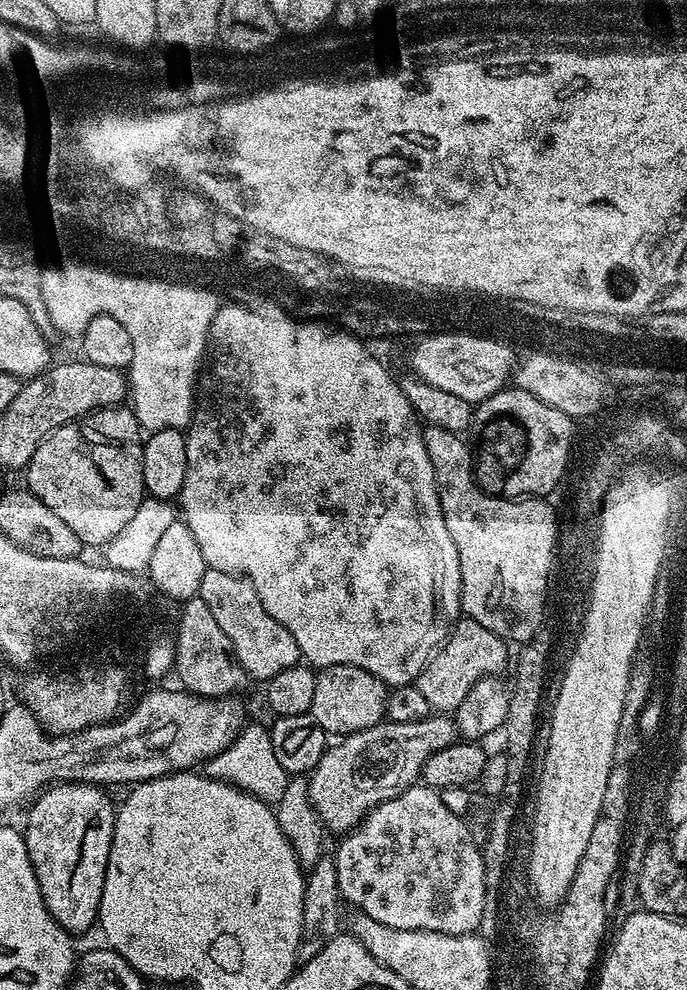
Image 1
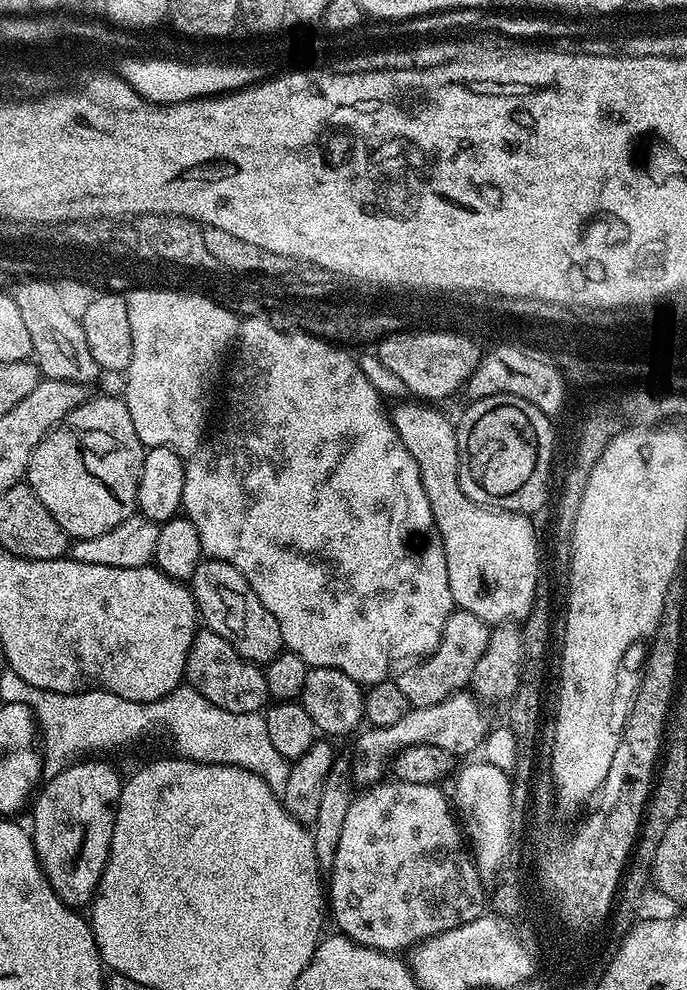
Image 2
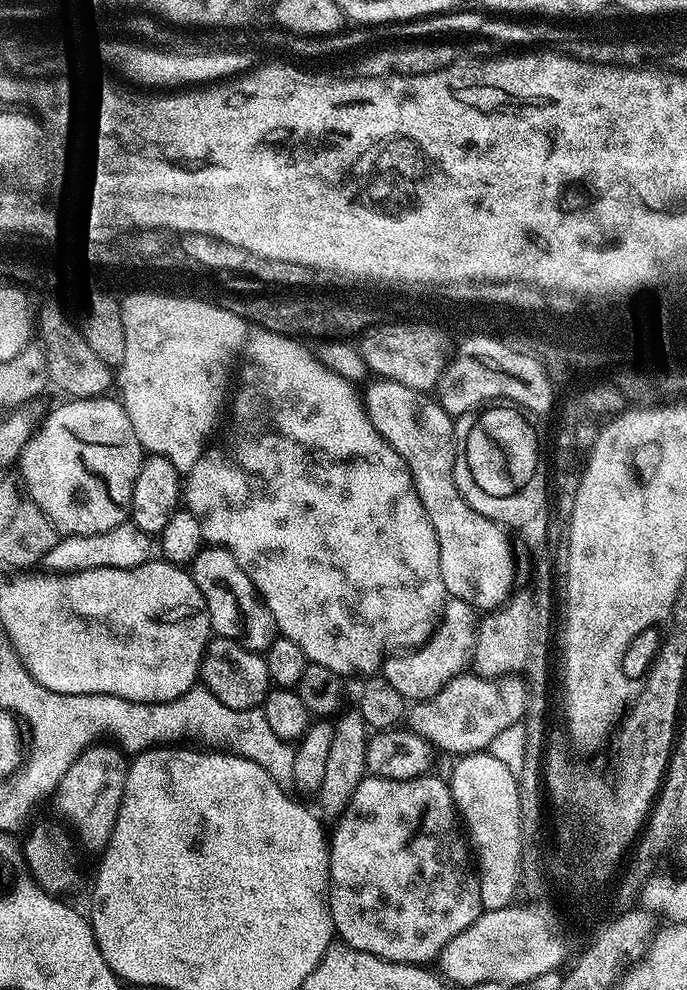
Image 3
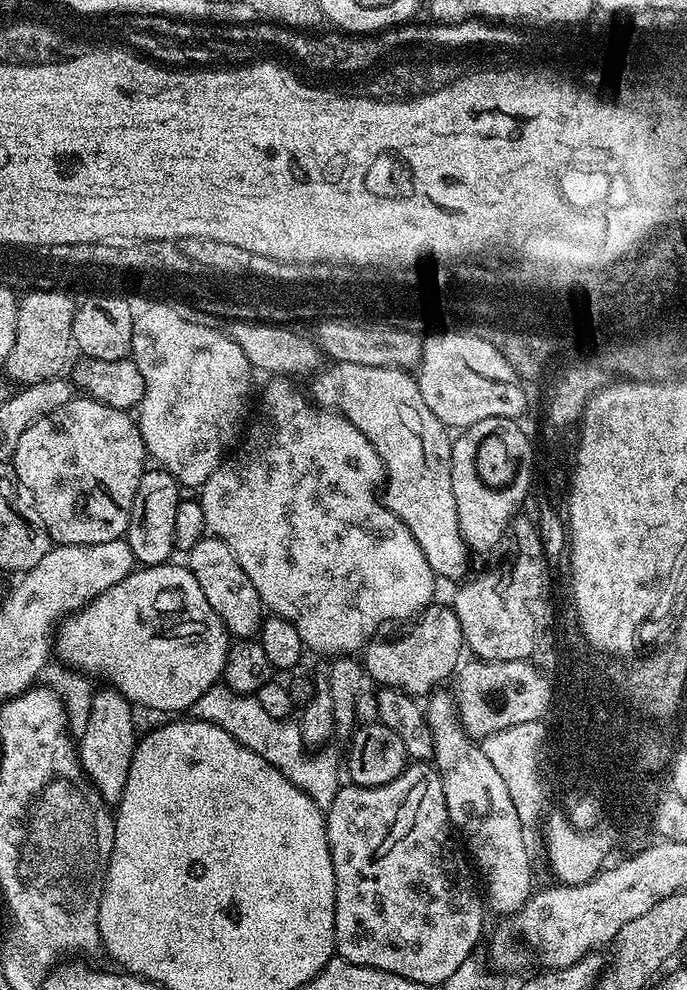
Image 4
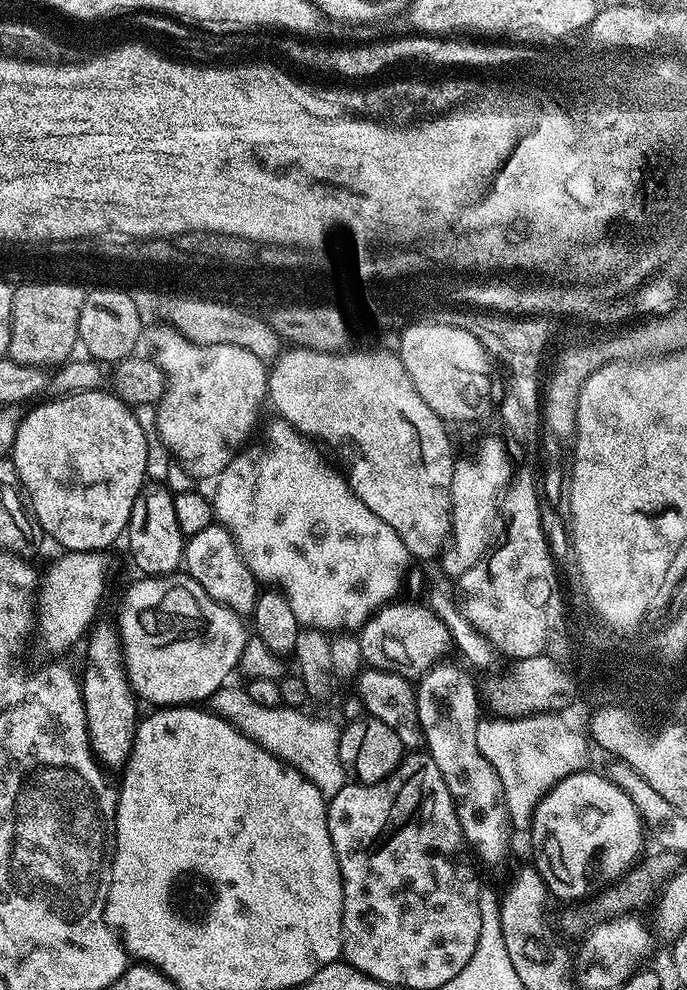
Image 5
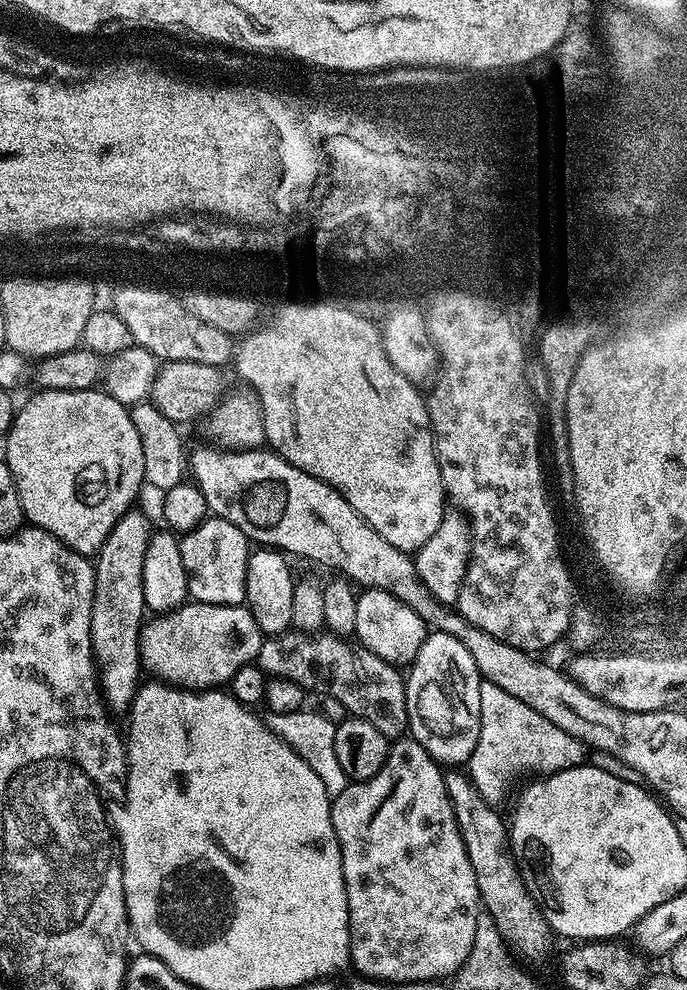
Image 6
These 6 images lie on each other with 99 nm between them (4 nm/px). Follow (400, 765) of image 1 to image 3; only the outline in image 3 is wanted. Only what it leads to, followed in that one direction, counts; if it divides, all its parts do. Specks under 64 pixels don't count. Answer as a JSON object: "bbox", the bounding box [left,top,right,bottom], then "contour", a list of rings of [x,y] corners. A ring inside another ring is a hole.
{"bbox":[406,674,528,758],"contour":[[[461,674],[446,682],[434,698],[413,703],[406,720],[411,731],[427,740],[433,749],[453,752],[453,757],[459,758],[470,752],[487,750],[502,730],[521,723],[527,711],[528,685],[519,675],[489,678]]]}

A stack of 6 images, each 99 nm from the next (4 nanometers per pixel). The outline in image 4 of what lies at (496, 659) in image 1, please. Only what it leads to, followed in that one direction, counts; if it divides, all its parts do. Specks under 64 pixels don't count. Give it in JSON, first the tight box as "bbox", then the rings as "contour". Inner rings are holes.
{"bbox":[362,602,466,698],"contour":[[[433,602],[420,613],[409,632],[397,640],[377,638],[363,649],[362,663],[367,679],[380,688],[397,688],[417,698],[427,697],[437,691],[444,679],[459,669],[466,645],[458,614],[447,603]]]}

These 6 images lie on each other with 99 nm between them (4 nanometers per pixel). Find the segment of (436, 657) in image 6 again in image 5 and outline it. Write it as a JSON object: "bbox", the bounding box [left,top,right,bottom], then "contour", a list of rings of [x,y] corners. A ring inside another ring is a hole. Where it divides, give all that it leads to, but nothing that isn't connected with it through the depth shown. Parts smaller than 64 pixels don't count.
{"bbox":[415,663,510,864],"contour":[[[448,663],[434,665],[419,677],[415,685],[422,744],[428,756],[434,758],[434,766],[438,766],[450,790],[458,822],[471,851],[486,863],[496,864],[510,850],[510,825],[504,791],[498,776],[478,750],[478,722],[482,719],[482,711],[480,696],[472,681],[473,673],[459,663]]]}

